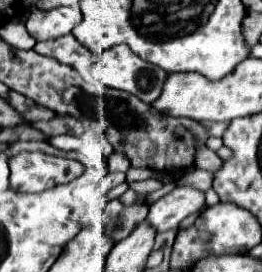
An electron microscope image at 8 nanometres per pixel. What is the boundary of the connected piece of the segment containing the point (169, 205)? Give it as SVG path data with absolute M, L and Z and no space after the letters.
M175 188L167 196L159 198L153 206L149 206L149 214L145 220L159 234L179 228L181 220L201 210L203 206L205 206L203 192L195 188Z

